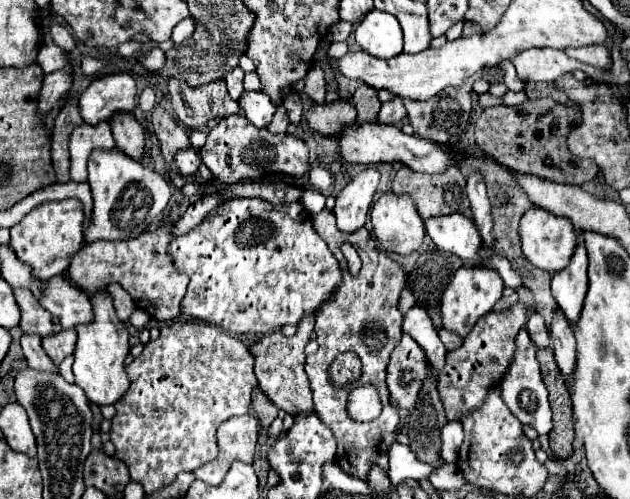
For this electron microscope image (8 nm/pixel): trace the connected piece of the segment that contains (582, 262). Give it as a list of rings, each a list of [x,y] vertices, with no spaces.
[[[583,241],[577,245],[571,265],[553,275],[551,291],[565,319],[575,325],[579,321],[587,293],[587,251]]]

